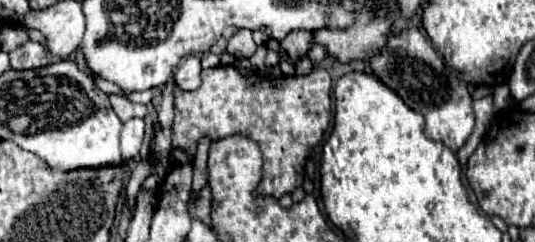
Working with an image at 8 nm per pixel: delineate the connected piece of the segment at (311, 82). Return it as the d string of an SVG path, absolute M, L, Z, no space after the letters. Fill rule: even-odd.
M217 66L201 72L201 86L193 92L175 90L173 146L195 156L197 140L209 134L211 140L243 134L259 142L263 152L263 180L257 188L263 196L281 198L301 186L305 158L323 138L331 120L331 78L323 68L307 76L267 78L261 72L241 76L233 66Z

